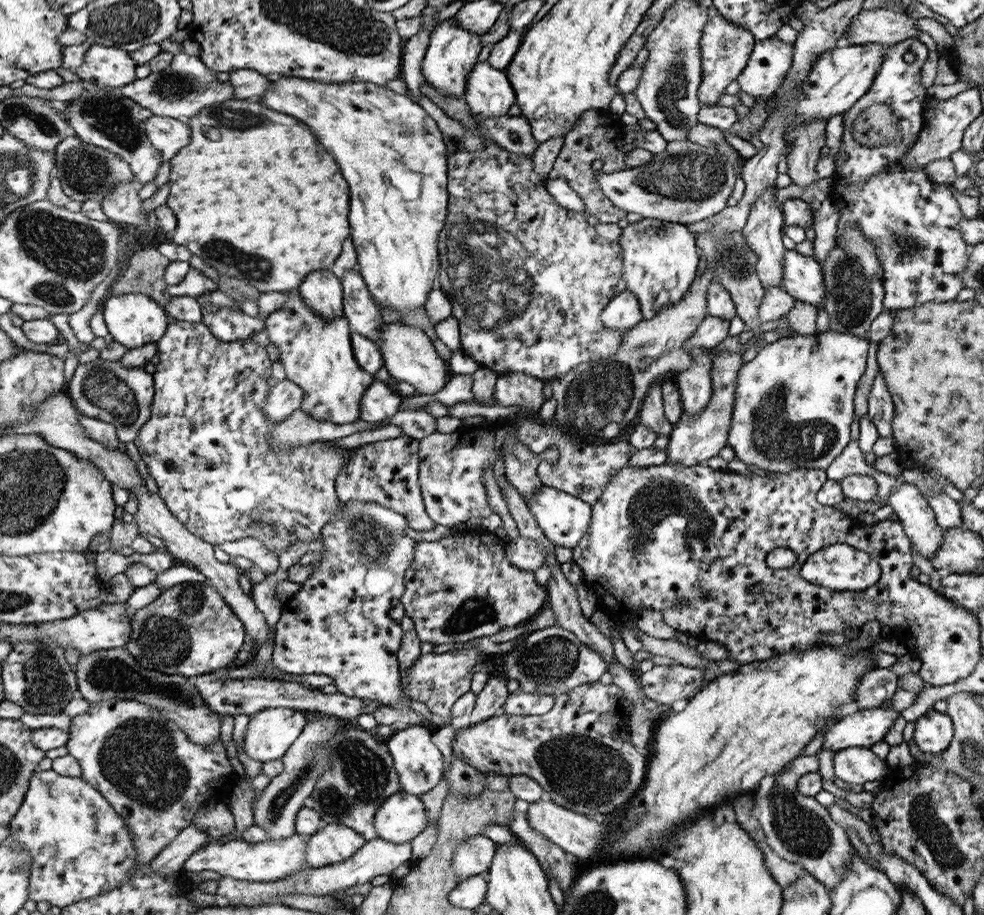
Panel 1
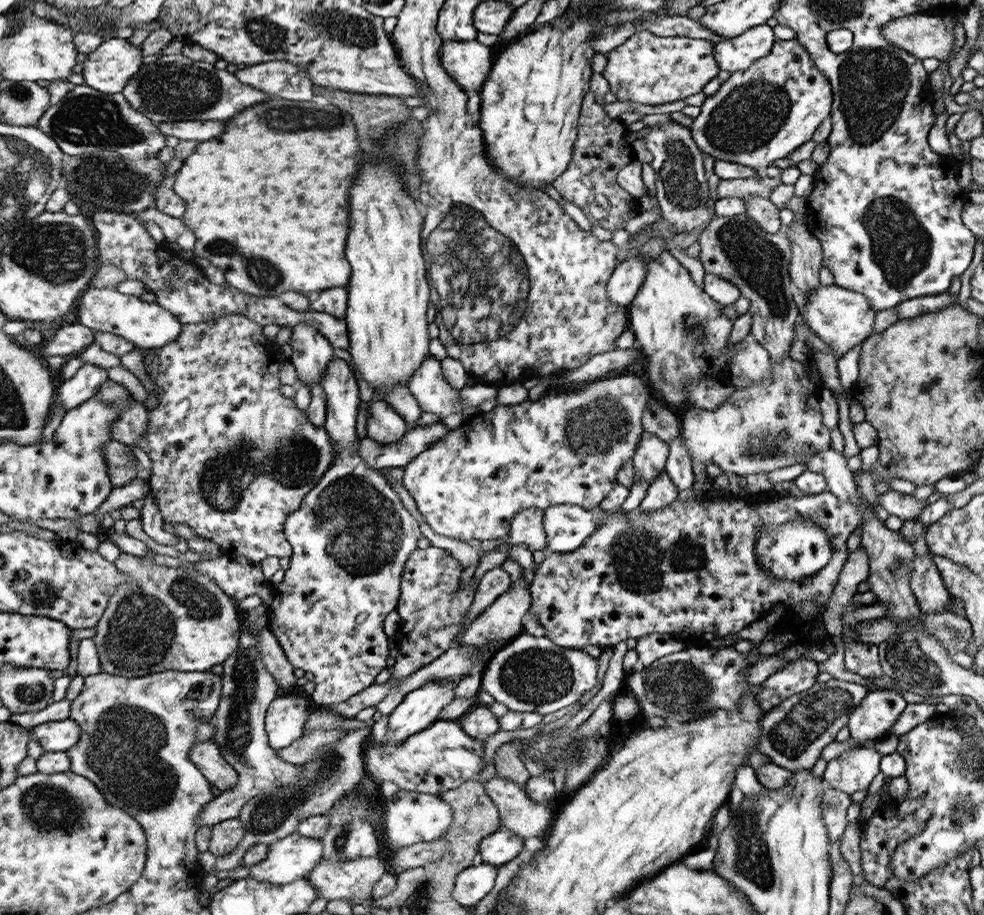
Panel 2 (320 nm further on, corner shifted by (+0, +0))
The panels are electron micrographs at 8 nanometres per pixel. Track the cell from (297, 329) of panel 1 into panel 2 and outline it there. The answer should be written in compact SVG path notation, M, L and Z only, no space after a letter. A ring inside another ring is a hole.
M333 358L326 367L326 372L320 379L319 384L324 389L327 396L327 413L323 426L328 430L329 437L333 441L333 464L321 476L321 481L313 490L308 492L308 496L300 505L296 512L292 512L286 518L286 526L284 526L284 535L289 539L290 547L294 548L294 554L290 558L290 566L284 571L284 578L280 584L273 587L274 598L267 605L267 628L279 640L280 646L294 668L302 668L305 672L314 674L314 682L316 687L311 693L311 700L317 704L340 704L350 697L353 697L358 692L362 692L364 688L369 688L376 678L376 674L380 674L384 668L388 666L388 638L382 632L382 622L384 618L396 608L398 604L398 596L401 596L400 576L405 572L405 566L409 562L410 554L416 550L416 542L420 538L420 528L418 522L408 514L408 510L402 506L398 494L386 484L386 478L382 474L378 474L378 470L367 465L367 462L359 455L357 451L358 436L356 436L356 414L358 414L360 404L360 396L358 396L358 376L353 371L353 367L344 361L344 359Z

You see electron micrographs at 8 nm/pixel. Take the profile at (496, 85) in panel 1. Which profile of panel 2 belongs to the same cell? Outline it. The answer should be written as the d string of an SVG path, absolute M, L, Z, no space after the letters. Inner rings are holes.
M443 40L441 66L466 93L480 94L492 72L497 52L477 40Z

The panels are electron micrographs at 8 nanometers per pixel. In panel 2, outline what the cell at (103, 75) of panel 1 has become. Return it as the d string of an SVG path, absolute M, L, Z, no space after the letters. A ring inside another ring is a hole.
M111 37L80 66L87 86L104 94L121 93L141 71L144 52L127 40Z

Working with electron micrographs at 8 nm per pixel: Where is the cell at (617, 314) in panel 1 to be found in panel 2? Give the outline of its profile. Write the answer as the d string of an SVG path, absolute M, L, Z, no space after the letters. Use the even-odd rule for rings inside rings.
M640 254L618 262L613 276L609 278L608 295L611 302L618 308L630 305L643 286L646 273L647 264Z

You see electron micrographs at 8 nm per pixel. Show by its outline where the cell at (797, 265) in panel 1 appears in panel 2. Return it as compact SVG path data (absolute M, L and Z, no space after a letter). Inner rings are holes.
M820 284L816 289L806 293L805 297L805 324L833 349L838 358L861 344L874 332L874 317L877 312L870 306L867 296L842 289L840 286Z

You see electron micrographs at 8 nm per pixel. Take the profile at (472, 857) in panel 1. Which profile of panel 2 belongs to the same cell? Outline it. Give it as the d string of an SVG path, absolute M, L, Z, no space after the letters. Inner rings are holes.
M503 828L483 838L479 852L484 863L498 867L519 856L523 847L524 840L520 835Z

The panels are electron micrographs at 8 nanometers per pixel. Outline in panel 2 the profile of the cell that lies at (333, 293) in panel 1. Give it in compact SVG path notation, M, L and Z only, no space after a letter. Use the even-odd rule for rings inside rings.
M299 324L291 327L292 356L288 358L295 366L299 382L317 384L333 359L333 346L315 326Z

